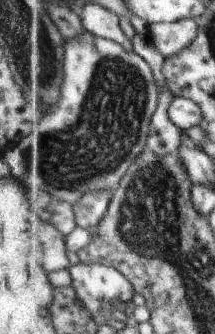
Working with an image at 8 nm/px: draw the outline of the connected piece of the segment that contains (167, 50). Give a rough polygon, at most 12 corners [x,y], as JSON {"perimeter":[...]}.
{"perimeter":[[195,19],[156,22],[148,33],[167,58],[197,38]]}

